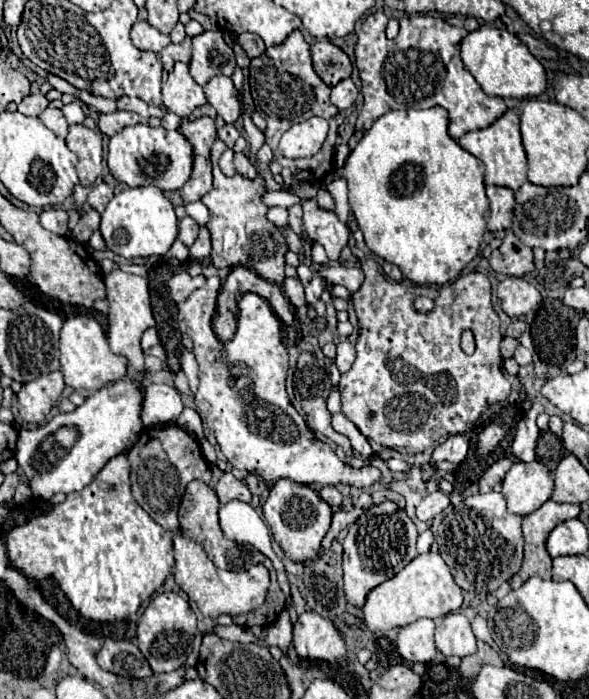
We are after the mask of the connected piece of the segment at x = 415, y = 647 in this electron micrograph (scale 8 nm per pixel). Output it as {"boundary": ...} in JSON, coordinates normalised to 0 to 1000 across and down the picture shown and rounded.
{"boundary":[[[715,884],[701,893],[677,898],[674,930],[691,947],[732,947],[742,936],[739,918],[739,890],[732,884]]]}

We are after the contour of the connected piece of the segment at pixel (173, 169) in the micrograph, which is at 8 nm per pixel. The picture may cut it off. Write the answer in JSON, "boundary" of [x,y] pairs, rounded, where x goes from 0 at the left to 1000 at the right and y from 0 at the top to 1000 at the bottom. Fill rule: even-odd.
{"boundary":[[[246,177],[216,180],[185,200],[185,243],[192,255],[229,266],[267,266],[273,272],[304,272],[328,246],[328,209],[301,186],[256,183]]]}

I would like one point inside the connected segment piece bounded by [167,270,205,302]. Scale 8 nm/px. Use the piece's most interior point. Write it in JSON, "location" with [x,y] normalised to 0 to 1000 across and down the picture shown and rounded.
{"location":[307,408]}

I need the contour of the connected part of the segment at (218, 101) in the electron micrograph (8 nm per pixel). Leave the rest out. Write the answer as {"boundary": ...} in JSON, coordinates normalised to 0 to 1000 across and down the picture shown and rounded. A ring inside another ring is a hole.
{"boundary":[[[365,109],[351,117],[351,123],[345,126],[348,137],[355,143],[355,149],[368,157],[368,163],[396,177],[406,166],[409,166],[409,152],[402,143],[402,132],[396,123],[396,114],[385,109]]]}

